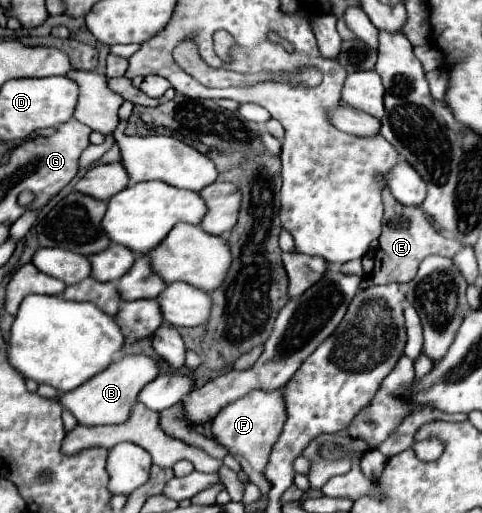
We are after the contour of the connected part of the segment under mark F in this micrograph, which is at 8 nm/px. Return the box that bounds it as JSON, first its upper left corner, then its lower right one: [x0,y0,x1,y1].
[211,389,285,497]

